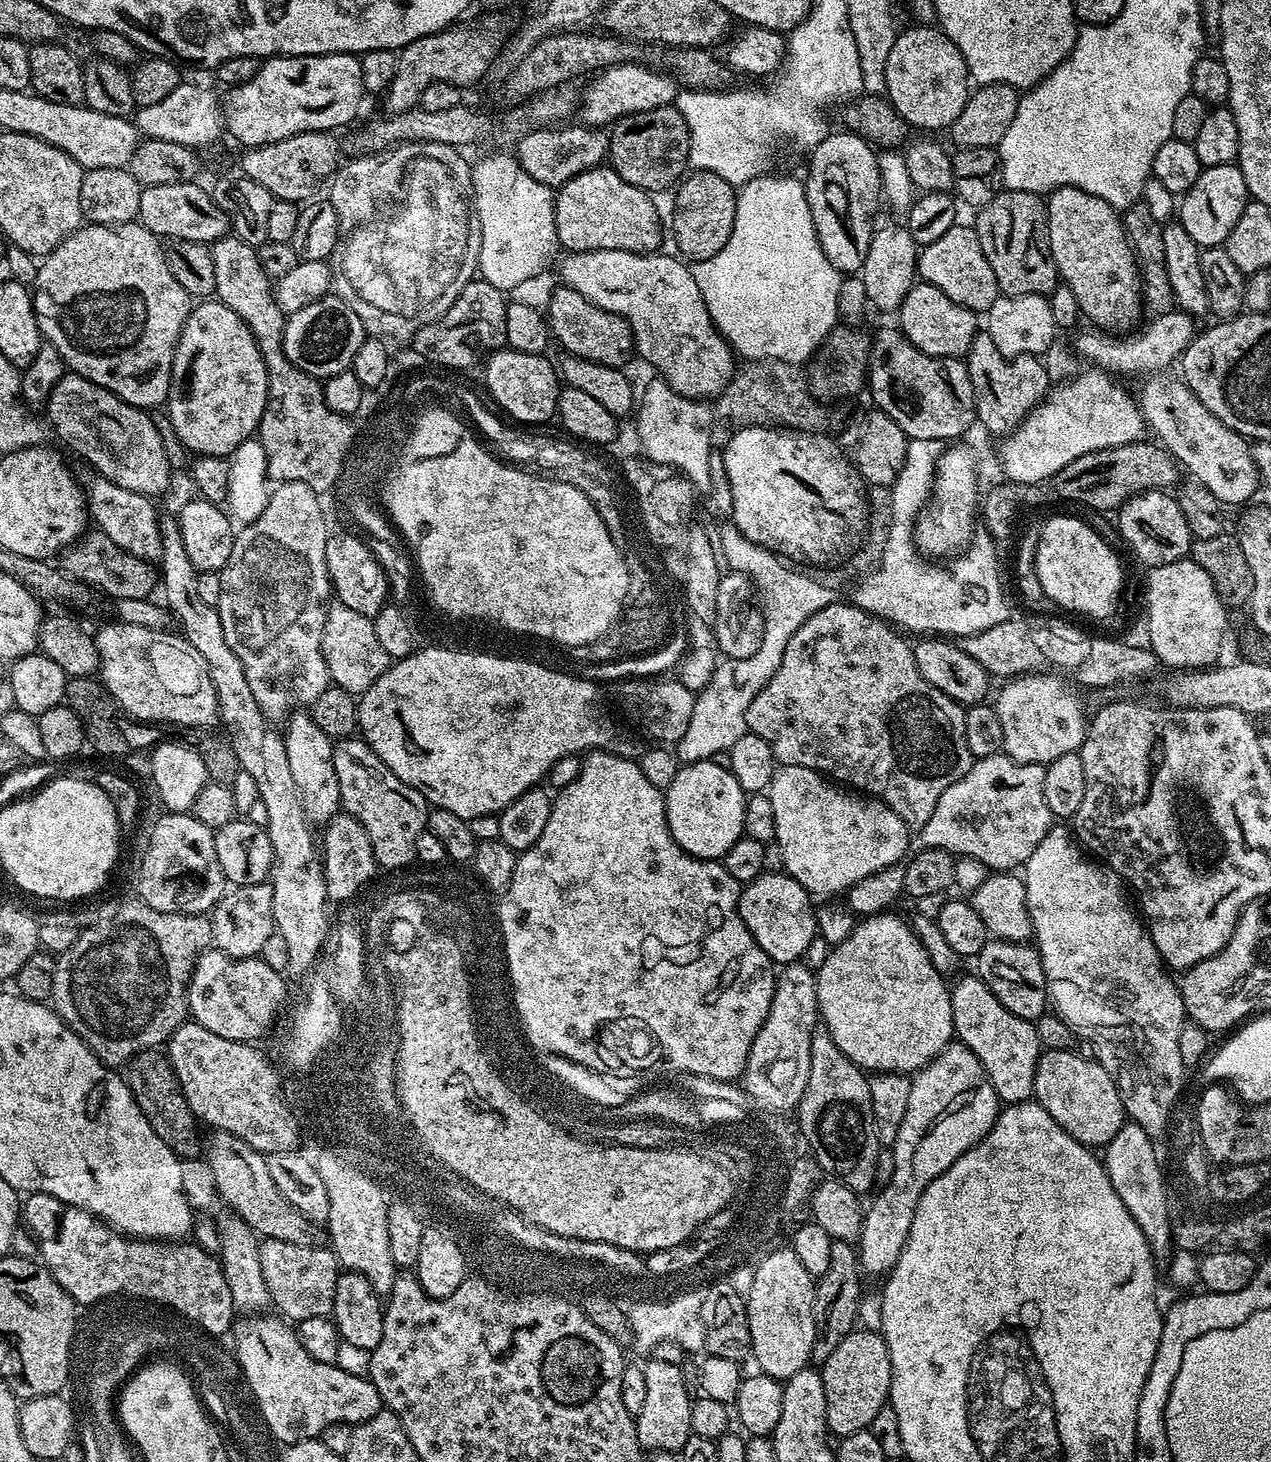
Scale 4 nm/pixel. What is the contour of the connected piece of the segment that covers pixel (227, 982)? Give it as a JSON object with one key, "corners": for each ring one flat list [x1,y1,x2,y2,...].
{"corners":[[209,947,201,952,192,968,192,977,188,979,188,1011,191,1019,203,1028,210,1030,210,1034,218,1034,218,1038,233,1040,236,1036,246,1042,249,1036,260,1035,270,1022,270,1014,284,1000,285,992,290,990,290,984,283,980,281,973,271,968,261,958,250,960,235,960,227,956,216,947]]}

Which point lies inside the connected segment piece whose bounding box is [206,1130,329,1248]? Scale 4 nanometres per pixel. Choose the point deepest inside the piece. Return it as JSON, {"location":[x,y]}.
{"location":[242,1175]}

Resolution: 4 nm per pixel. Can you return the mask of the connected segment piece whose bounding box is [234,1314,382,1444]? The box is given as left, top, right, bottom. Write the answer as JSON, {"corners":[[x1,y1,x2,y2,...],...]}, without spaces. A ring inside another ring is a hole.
{"corners":[[260,1314,255,1318,244,1318,240,1321,235,1325,234,1338,240,1343,244,1367,260,1395,260,1403,267,1413,269,1424,278,1436,284,1437,287,1444,315,1440,326,1430,326,1426,331,1424,361,1424,374,1418,374,1414,382,1410,380,1395,371,1380,347,1373,337,1363,327,1364,310,1358,310,1354,306,1354,306,1350,300,1345,300,1339,296,1337,295,1327,279,1315]]}

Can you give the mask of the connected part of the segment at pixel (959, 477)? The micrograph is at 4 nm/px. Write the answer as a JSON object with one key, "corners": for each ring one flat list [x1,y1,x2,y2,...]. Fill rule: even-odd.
{"corners":[[956,446,941,451,928,502,920,509,914,525,916,551,924,558,950,558,959,553,968,546,978,524,976,456,968,448,952,447]]}

